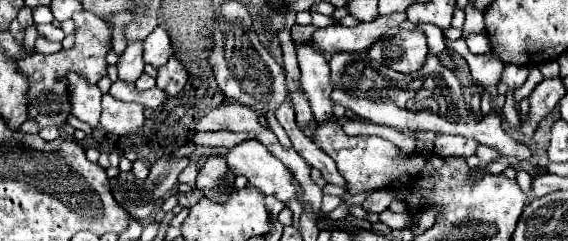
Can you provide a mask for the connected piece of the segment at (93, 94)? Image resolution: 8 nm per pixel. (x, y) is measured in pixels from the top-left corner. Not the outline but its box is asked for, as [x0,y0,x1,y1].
[66,71,102,127]

